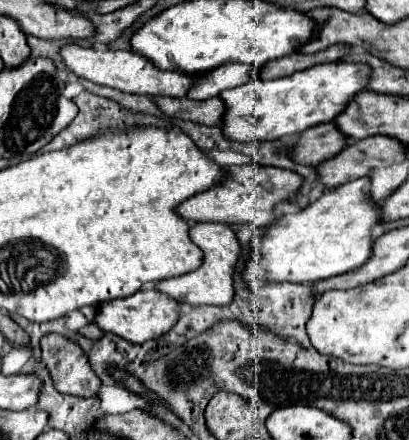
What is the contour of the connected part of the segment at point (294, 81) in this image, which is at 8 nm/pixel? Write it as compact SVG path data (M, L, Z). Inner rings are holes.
M362 63L314 65L310 69L272 81L252 77L248 83L220 93L220 99L226 105L226 113L222 117L222 135L240 143L264 143L286 135L298 135L320 123L334 121L338 111L342 111L346 103L366 87L368 81L370 67Z

